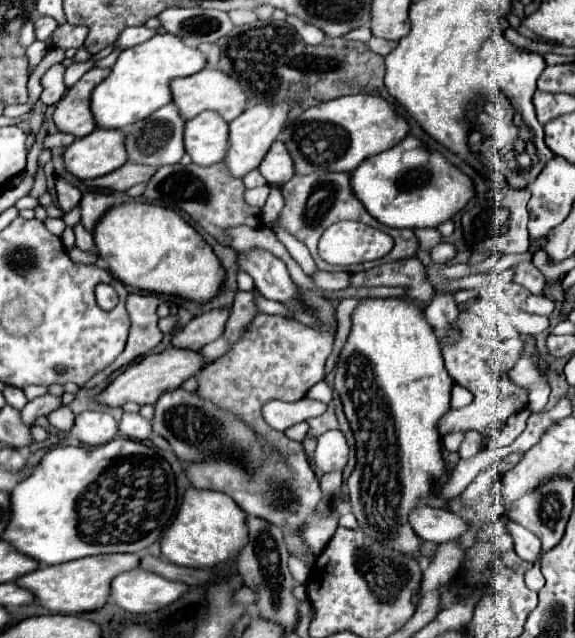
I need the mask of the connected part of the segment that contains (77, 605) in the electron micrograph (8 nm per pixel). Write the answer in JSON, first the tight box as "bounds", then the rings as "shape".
{"bounds":[16,555,140,615],"shape":[[[98,555],[98,557],[84,557],[68,563],[60,563],[54,567],[38,567],[32,573],[22,575],[16,579],[16,585],[34,593],[34,599],[40,607],[50,613],[64,613],[76,615],[86,611],[100,609],[110,593],[110,581],[124,571],[136,569],[140,557],[138,555]]]}

